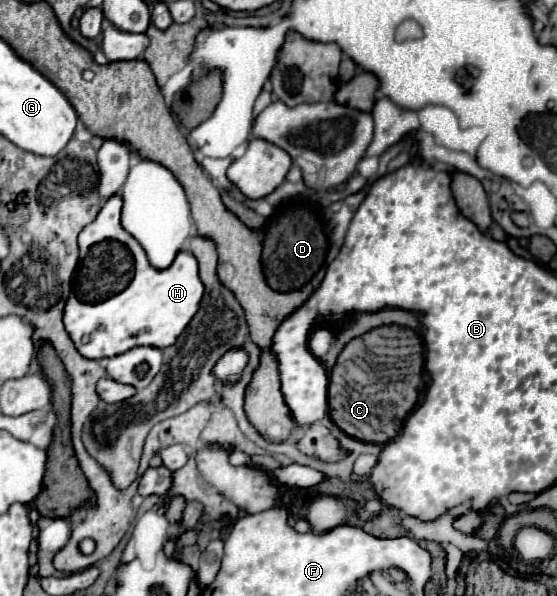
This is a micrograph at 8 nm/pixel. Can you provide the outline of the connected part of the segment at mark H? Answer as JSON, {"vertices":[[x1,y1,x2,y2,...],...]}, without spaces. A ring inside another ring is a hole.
{"vertices":[[119,195,109,197,95,221,83,227,77,241,79,265,71,291,77,301,71,301,69,295,63,323,77,351,87,359,121,355,139,345,159,349,173,345,197,313,203,297,197,259,183,251,169,269,153,269,143,247,121,227,121,207,123,201]]}

